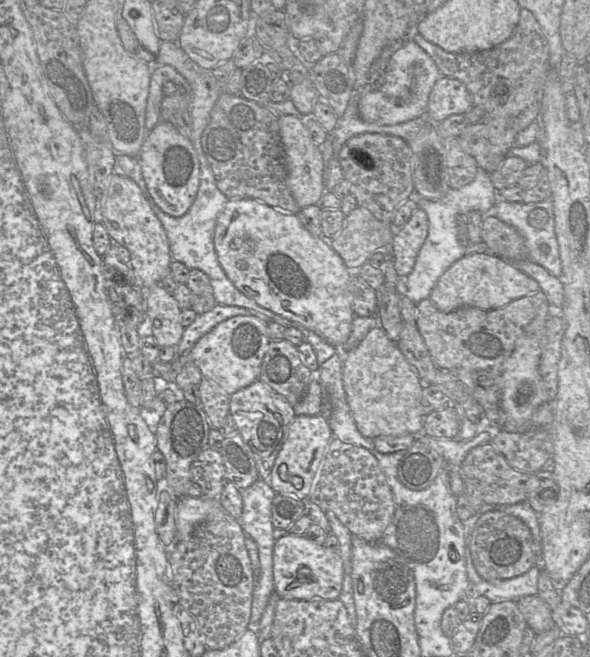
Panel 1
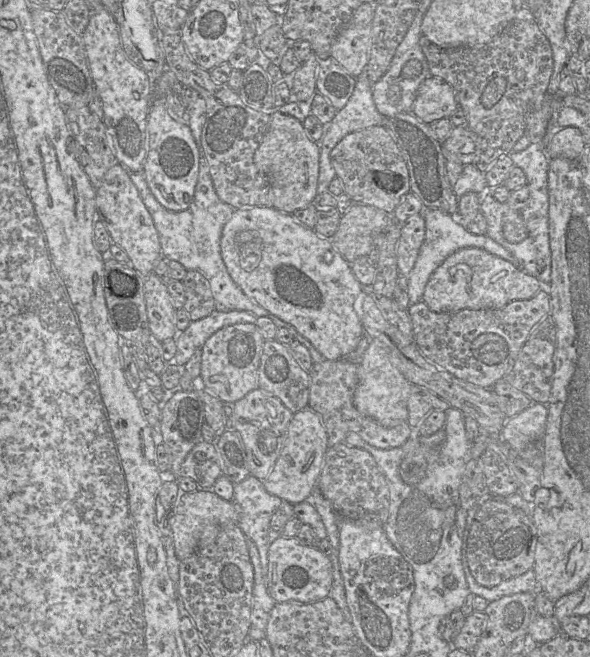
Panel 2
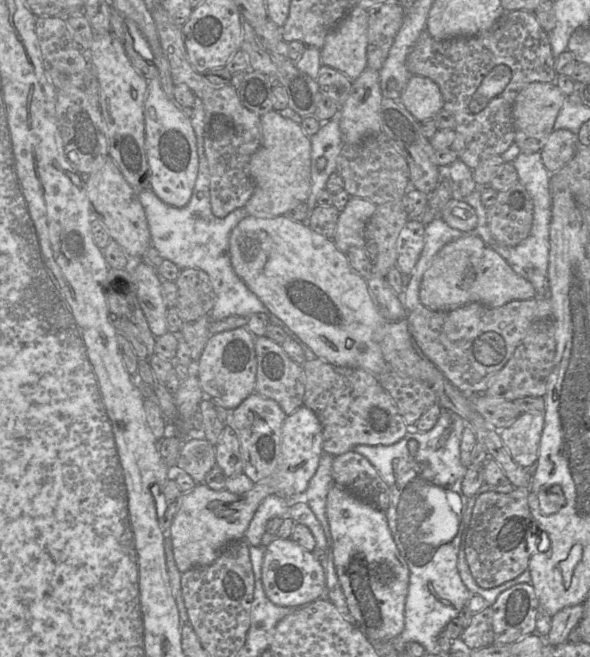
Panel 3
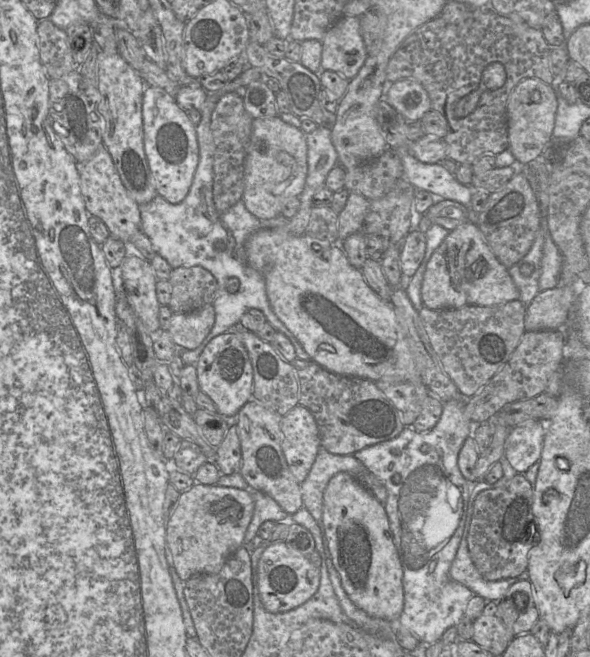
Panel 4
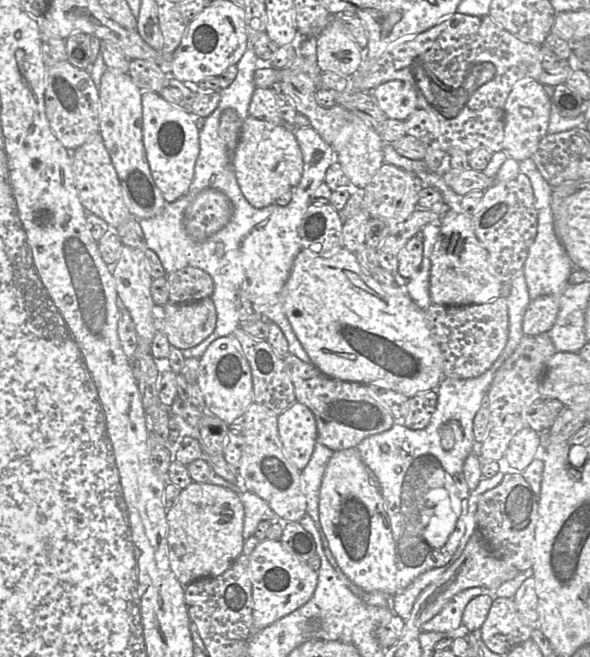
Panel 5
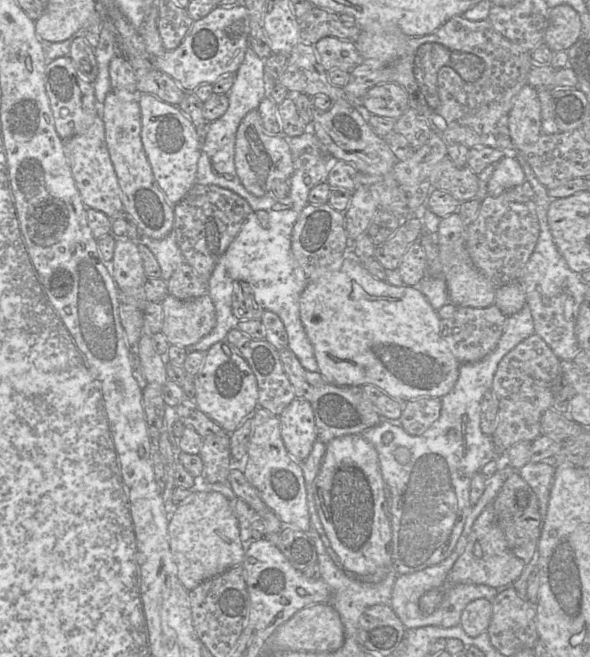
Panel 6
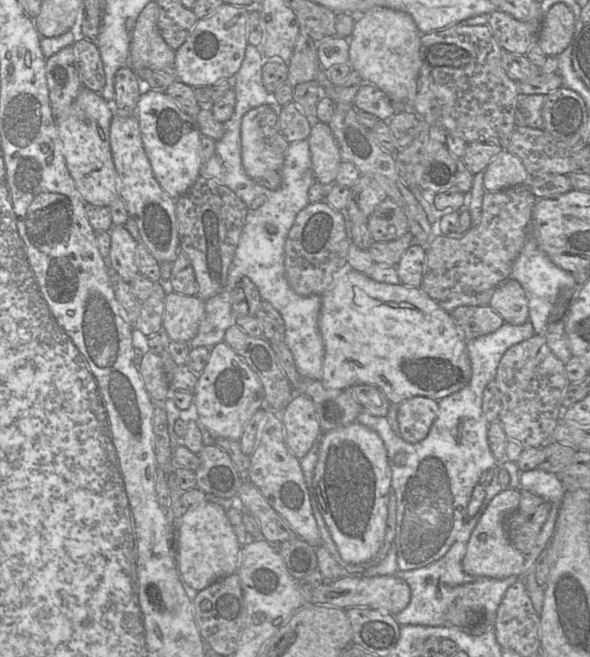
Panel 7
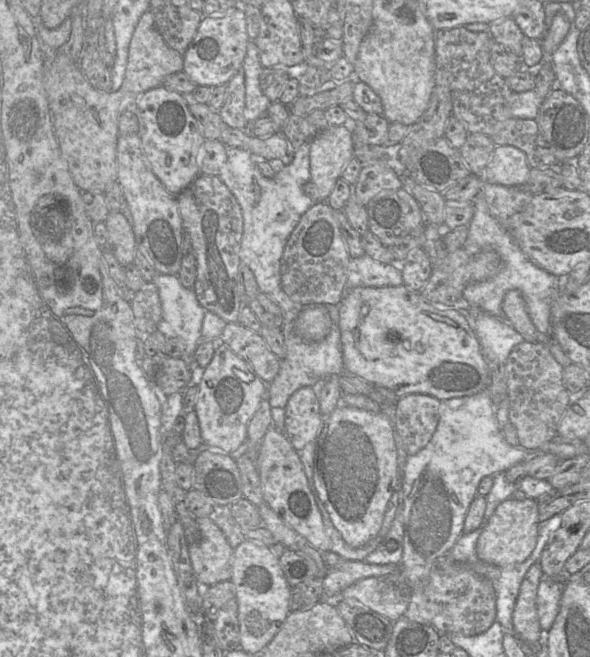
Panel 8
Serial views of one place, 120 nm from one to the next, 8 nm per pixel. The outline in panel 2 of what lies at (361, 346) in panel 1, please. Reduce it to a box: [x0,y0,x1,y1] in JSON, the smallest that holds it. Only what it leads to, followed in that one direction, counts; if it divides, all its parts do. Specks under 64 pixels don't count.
[353,341,412,427]

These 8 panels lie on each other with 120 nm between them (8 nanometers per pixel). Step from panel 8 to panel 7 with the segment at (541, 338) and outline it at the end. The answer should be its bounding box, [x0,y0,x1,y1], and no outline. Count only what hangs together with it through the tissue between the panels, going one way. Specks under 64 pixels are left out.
[489,279,529,325]

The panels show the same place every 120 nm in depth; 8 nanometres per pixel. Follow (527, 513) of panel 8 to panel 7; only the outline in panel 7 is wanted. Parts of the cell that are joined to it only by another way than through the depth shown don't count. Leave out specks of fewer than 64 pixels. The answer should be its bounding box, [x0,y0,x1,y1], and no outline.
[462,489,526,579]

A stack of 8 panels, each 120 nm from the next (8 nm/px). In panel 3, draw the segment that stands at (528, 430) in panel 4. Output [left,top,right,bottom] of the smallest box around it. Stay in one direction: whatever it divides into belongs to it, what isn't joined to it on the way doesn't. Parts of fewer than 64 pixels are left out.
[500,413,544,467]

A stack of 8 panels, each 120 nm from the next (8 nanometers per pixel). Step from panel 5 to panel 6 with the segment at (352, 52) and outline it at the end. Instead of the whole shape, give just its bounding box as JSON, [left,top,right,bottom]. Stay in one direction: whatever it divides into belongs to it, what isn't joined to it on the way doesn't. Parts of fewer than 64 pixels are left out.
[314,36,362,73]

